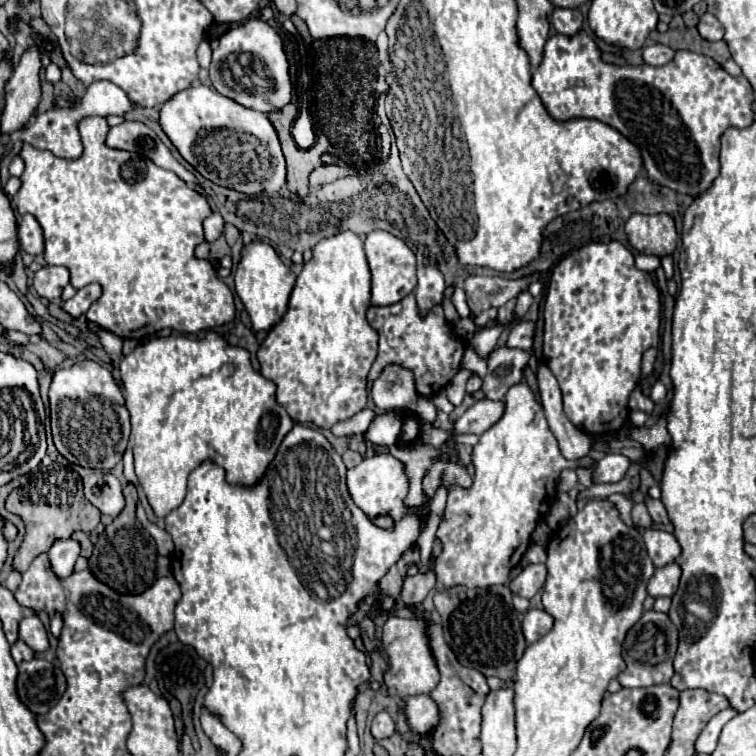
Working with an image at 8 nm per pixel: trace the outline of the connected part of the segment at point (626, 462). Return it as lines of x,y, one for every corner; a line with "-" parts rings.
618,453
604,455
594,469
594,481
596,483
616,483
620,481
630,467
630,459

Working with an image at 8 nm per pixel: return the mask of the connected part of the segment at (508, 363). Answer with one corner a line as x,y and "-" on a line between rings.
500,347
488,357
488,375
482,383
482,391
488,399
504,399
506,391
524,379
530,351

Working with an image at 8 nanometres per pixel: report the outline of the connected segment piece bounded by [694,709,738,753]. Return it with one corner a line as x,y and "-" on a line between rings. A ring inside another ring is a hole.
724,709
724,711
720,711
720,713
716,713
716,715
706,723
706,727
700,731
700,735
698,735
696,743
694,743
696,753
710,753
710,751
714,751
722,727
724,727
734,715
738,715
734,709

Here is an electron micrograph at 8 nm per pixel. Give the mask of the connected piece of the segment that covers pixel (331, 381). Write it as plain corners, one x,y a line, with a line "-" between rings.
342,231
342,233
336,233
332,237
326,237
326,239
318,241
312,247
312,261
304,263
304,269
298,275
298,281
296,281
296,287
292,291
290,305
288,305
288,311
286,311
284,319
276,327
270,329
270,333
260,343
258,353
256,353
258,361
260,361
260,373
276,385
276,401
288,411
288,415
294,421
298,421
298,423
312,423
312,425
316,425
320,429
330,429
334,423
344,421
344,419
352,417
354,413
358,413
358,411
362,411
366,407
366,399
368,399
366,375
370,371
370,365
376,359
376,353
378,353
378,335
374,335
374,329
366,323
366,309
368,307
370,307
370,269
368,269
368,263
366,263
362,239
356,233
352,233
352,231

